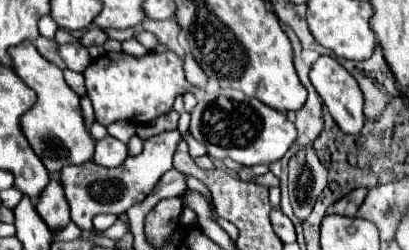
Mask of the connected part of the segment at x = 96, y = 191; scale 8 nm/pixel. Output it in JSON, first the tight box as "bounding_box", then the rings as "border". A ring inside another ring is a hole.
{"bounding_box":[60,130,182,232],"border":[[[178,130],[160,132],[144,142],[144,152],[138,156],[128,156],[120,168],[104,168],[94,164],[92,160],[80,166],[64,166],[60,170],[60,180],[64,184],[66,200],[72,210],[72,220],[82,228],[90,232],[92,218],[96,214],[124,214],[130,206],[142,202],[156,182],[172,168],[172,156],[176,152],[178,142],[182,140]]]}

